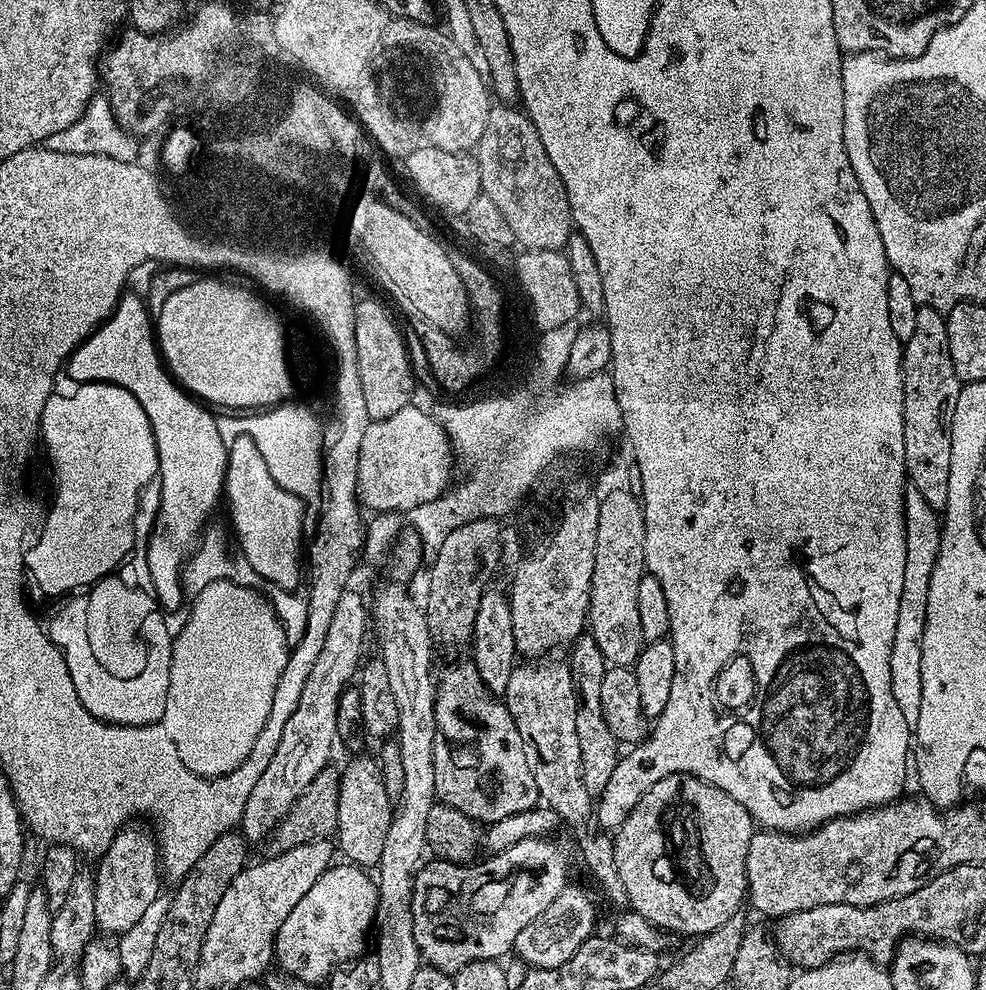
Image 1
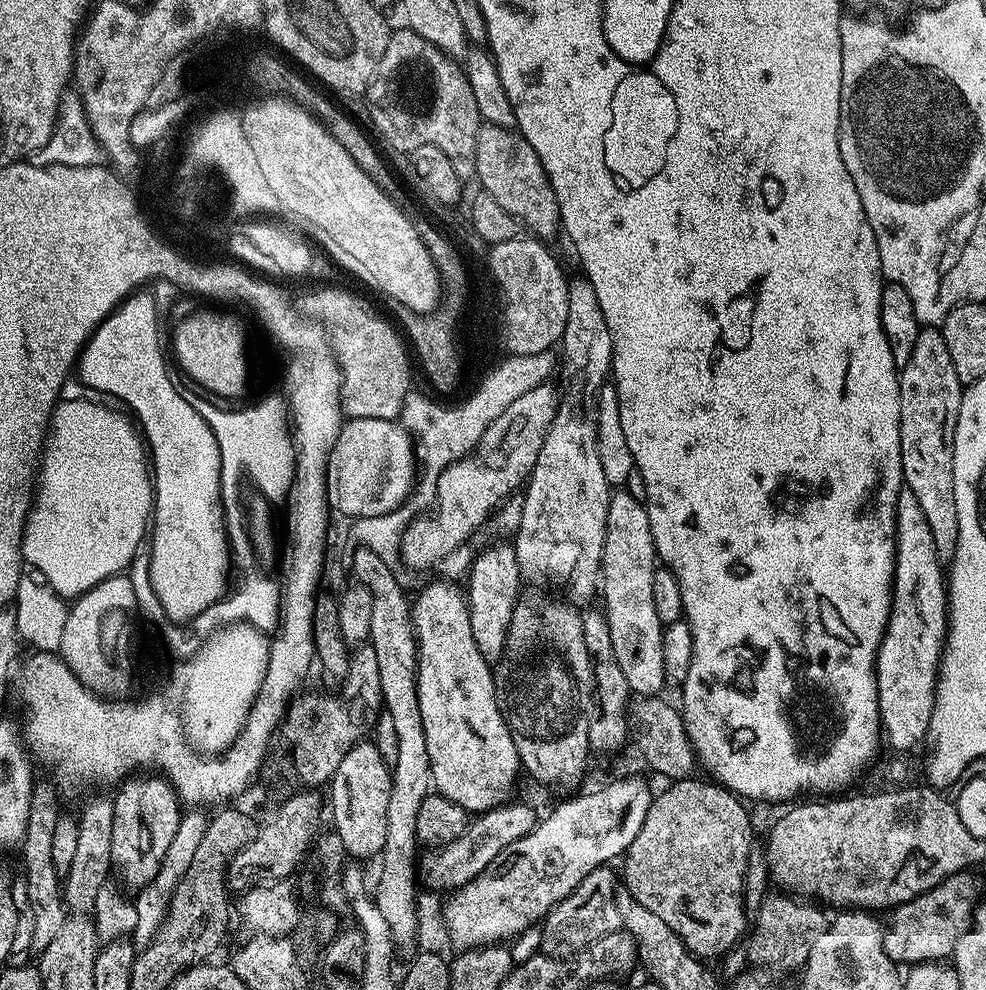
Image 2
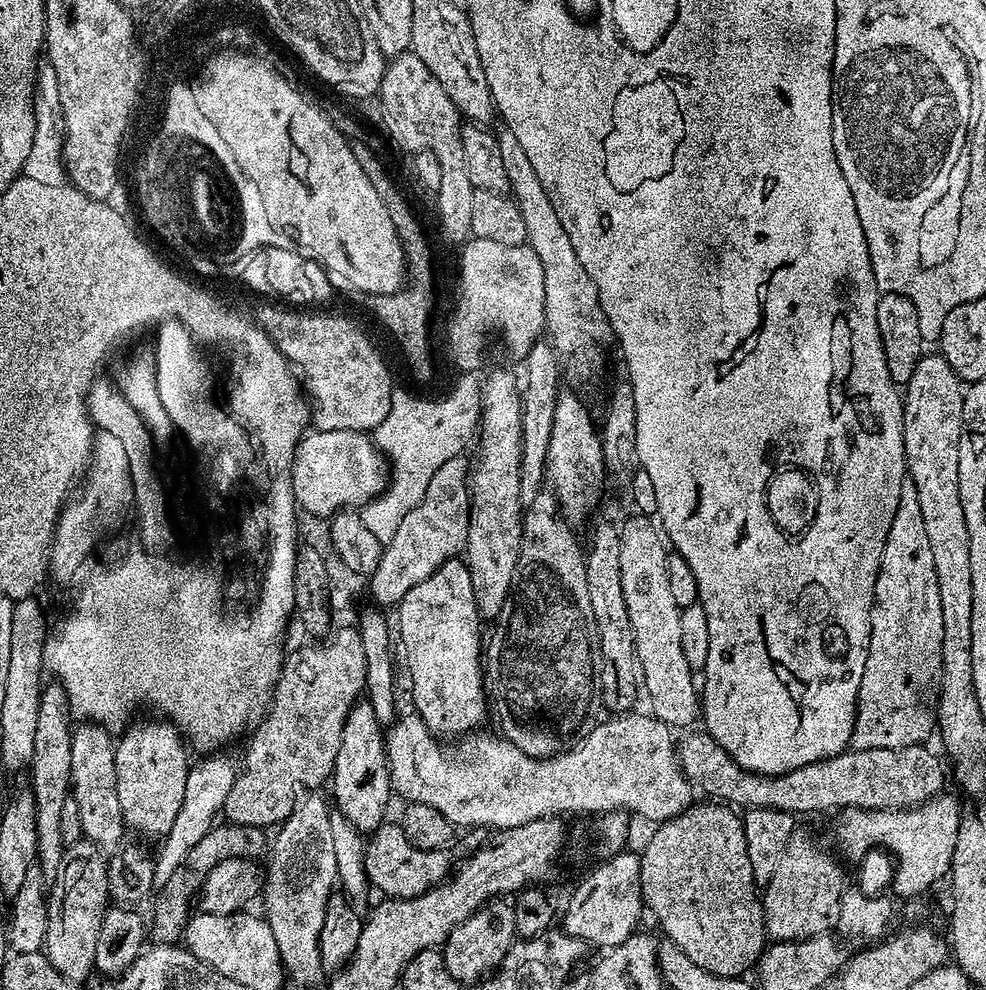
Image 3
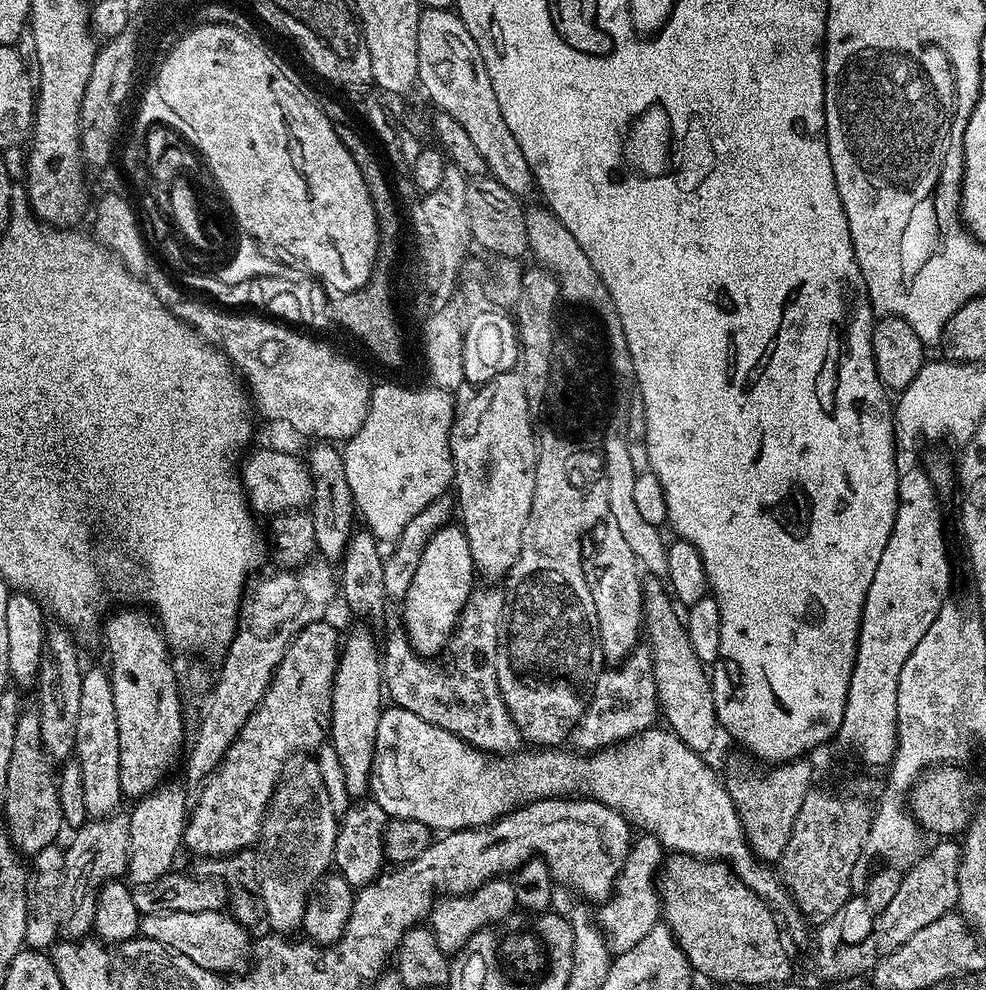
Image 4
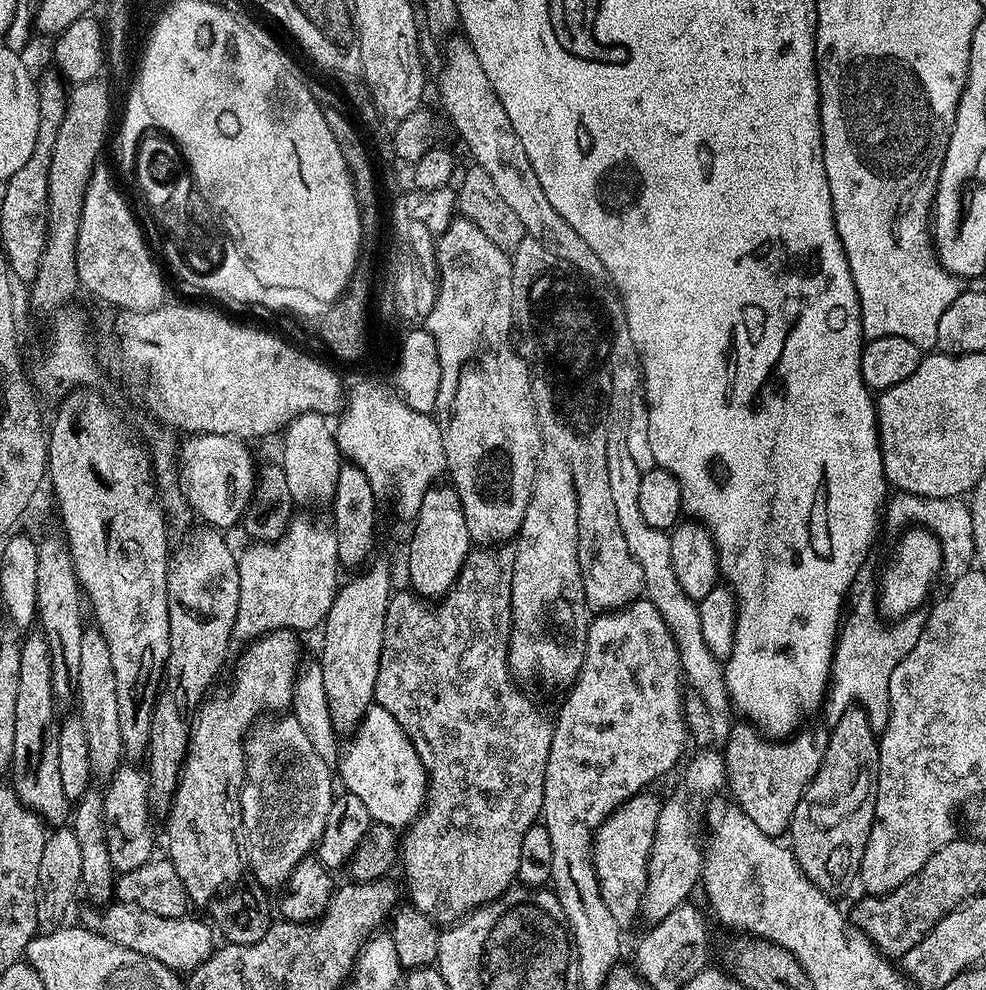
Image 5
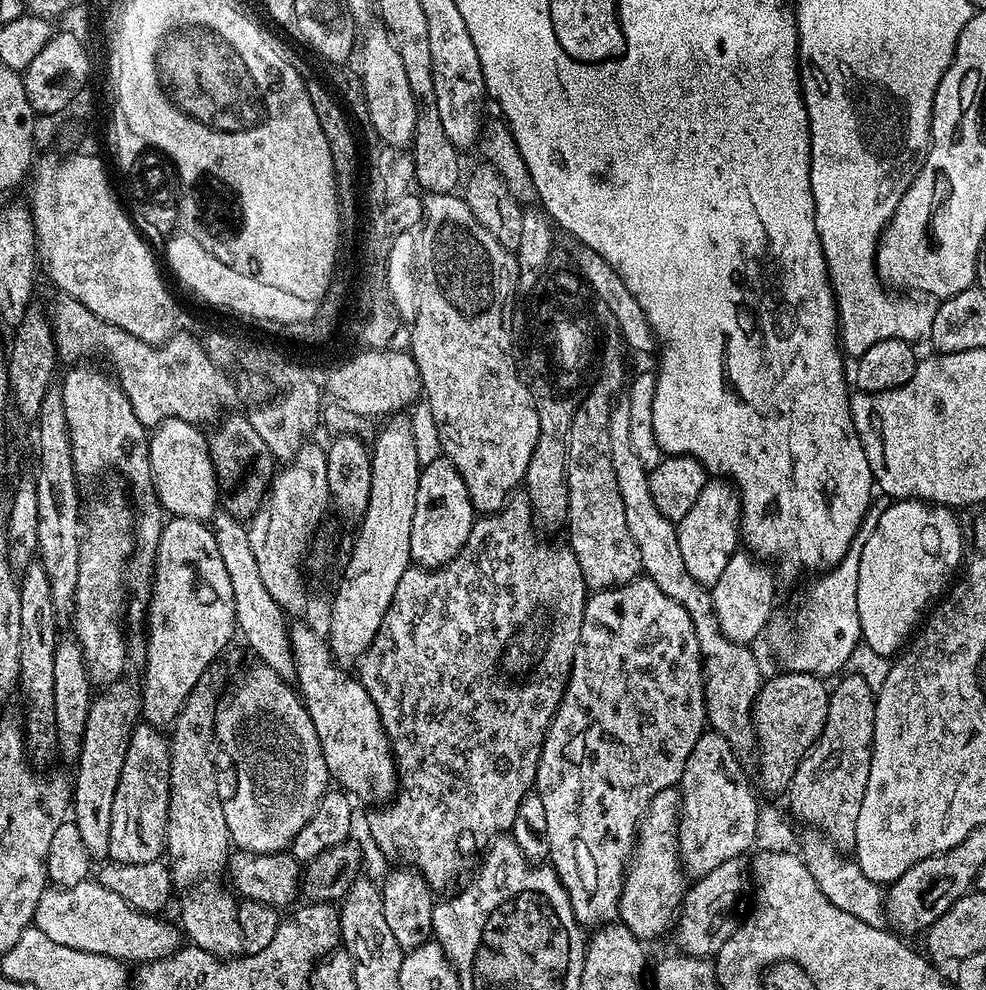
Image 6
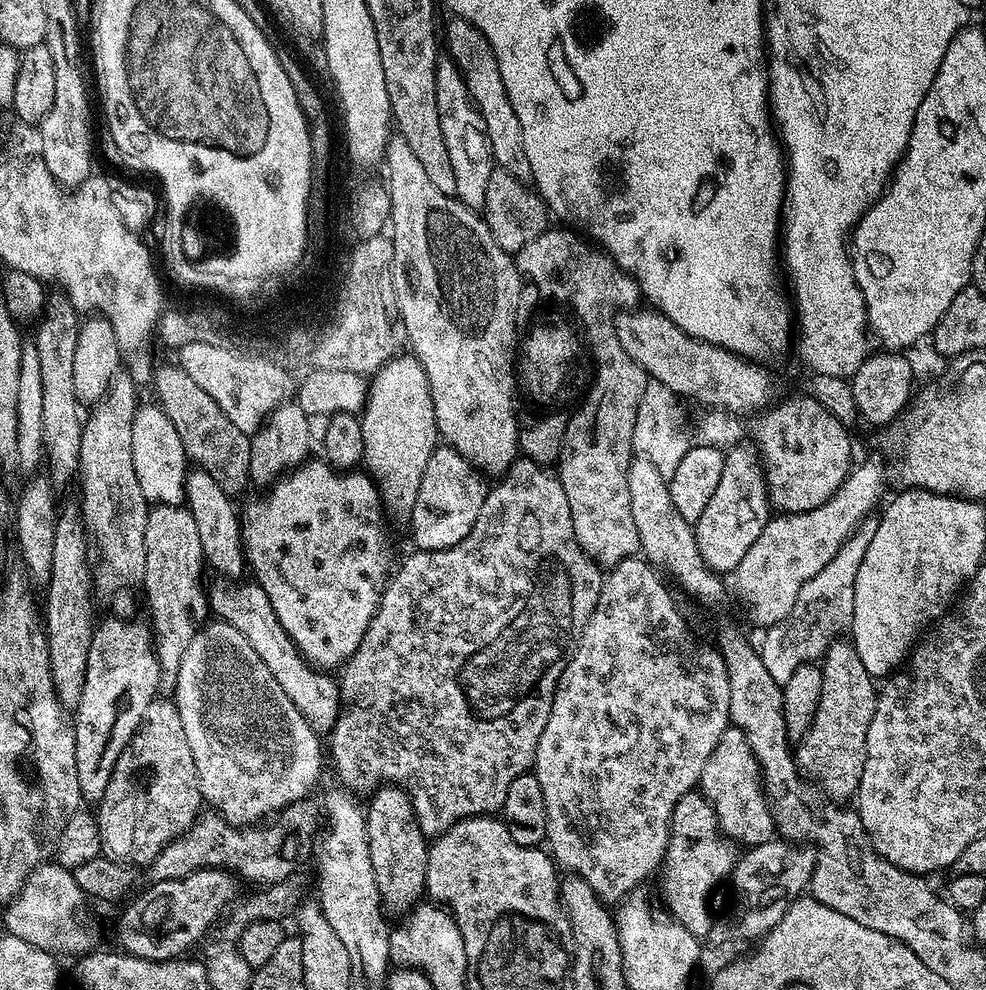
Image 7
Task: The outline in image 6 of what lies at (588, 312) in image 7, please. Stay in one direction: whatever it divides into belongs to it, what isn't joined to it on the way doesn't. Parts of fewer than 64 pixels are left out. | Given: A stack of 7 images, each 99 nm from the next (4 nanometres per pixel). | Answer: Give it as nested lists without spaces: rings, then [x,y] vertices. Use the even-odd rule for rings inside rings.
[[[604,460],[600,464],[588,464],[588,468],[576,468],[568,477],[567,528],[567,543],[574,550],[578,566],[582,566],[582,576],[592,592],[629,584],[643,573],[638,542],[634,542],[634,534],[626,526],[626,506],[622,504],[618,478],[614,478],[614,466],[608,468]]]

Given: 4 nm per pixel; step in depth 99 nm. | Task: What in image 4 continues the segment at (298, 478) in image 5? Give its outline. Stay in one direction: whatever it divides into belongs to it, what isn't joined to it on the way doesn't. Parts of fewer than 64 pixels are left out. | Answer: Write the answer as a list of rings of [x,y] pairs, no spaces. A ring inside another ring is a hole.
[[[320,442],[317,445],[317,448],[306,456],[308,472],[312,476],[310,515],[314,524],[317,553],[329,562],[336,562],[343,557],[348,540],[357,527],[358,513],[350,494],[350,482],[346,482],[341,449],[328,442]]]

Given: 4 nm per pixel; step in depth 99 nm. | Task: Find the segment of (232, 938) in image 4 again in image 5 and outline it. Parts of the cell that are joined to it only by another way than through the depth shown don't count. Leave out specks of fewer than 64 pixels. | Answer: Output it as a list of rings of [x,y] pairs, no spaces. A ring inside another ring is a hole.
[[[119,902],[109,903],[103,910],[92,911],[96,912],[85,914],[82,920],[83,927],[91,928],[93,932],[110,938],[118,946],[138,950],[138,954],[146,954],[162,962],[167,968],[173,968],[177,974],[191,974],[198,966],[202,966],[202,962],[206,962],[206,958],[214,951],[213,929],[208,929],[200,920],[192,920],[191,915],[162,918],[158,914],[142,910],[137,904]]]

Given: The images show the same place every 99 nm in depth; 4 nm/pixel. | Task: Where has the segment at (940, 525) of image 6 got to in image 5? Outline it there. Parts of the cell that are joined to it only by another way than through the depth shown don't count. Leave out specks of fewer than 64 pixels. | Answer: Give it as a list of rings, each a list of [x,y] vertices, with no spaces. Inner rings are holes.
[[[912,526],[901,532],[904,533],[896,544],[896,553],[889,558],[888,565],[880,576],[878,608],[888,618],[899,618],[917,611],[921,607],[920,603],[927,598],[936,575],[938,577],[941,575],[944,563],[944,555],[938,538],[929,528]]]

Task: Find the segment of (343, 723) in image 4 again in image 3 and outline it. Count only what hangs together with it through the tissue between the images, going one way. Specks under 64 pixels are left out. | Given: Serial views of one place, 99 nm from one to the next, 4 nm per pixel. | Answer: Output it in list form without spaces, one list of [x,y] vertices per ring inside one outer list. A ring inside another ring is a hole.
[[[357,702],[352,707],[342,730],[342,746],[330,777],[330,789],[336,799],[335,809],[346,814],[346,822],[361,834],[371,834],[385,823],[388,799],[393,799],[392,780],[388,776],[388,750],[386,732],[380,727],[374,710],[367,702]]]

